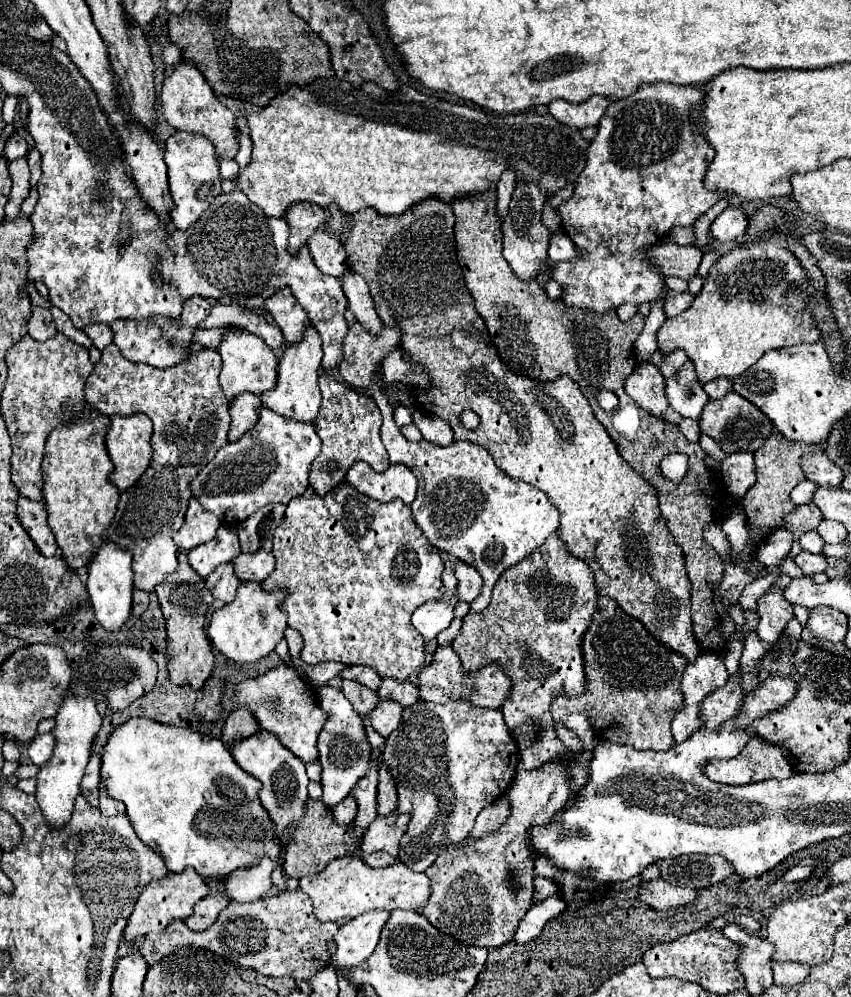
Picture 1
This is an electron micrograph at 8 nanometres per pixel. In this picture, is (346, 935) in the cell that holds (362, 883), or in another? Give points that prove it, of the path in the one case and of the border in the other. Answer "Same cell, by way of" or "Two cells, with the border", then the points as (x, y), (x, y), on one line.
Two cells, with the border (339, 923), (342, 923), (342, 921), (345, 920), (355, 919), (356, 917), (362, 915), (362, 913), (367, 913), (371, 910), (381, 909), (393, 912)

